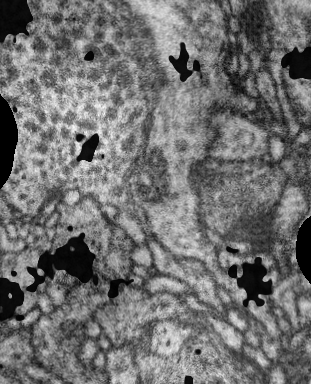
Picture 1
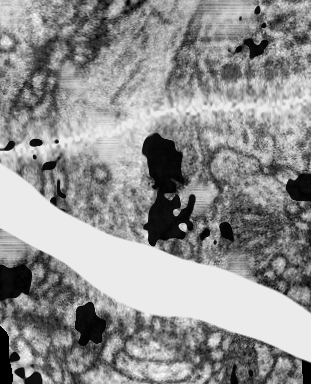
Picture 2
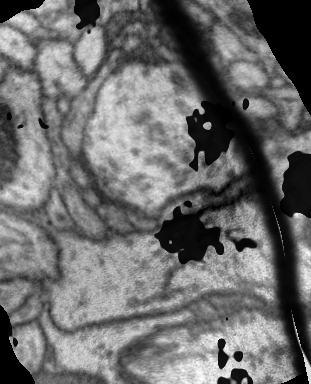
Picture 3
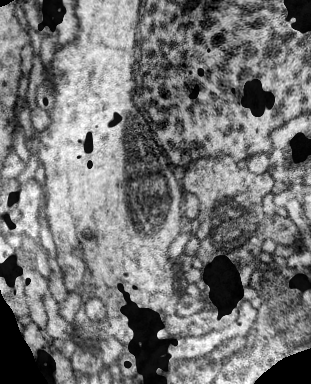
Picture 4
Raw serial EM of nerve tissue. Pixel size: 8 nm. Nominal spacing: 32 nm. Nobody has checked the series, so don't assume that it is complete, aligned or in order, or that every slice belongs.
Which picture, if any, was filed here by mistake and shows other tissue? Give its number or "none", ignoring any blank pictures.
3

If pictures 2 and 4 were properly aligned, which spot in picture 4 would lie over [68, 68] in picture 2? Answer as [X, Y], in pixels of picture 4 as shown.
[39, 116]

